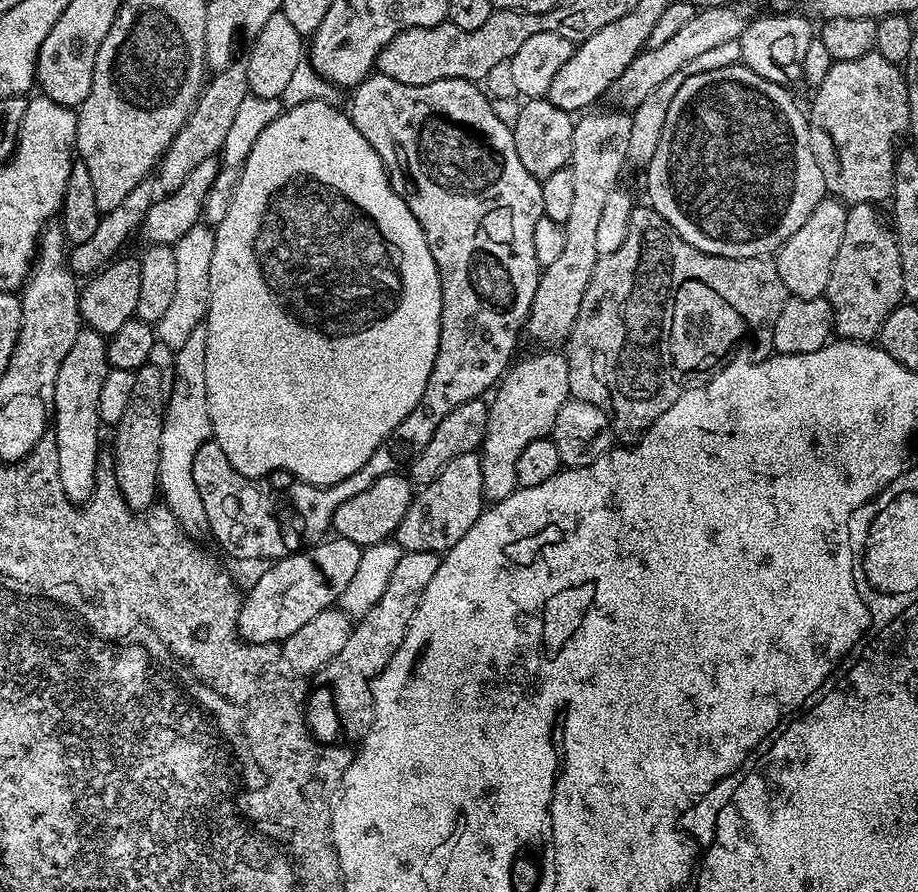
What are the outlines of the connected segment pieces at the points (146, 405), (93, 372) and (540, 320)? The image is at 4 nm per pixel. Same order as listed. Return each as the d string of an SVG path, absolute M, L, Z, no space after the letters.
M149 362L135 369L135 374L134 394L130 394L130 402L126 402L126 414L122 414L120 423L114 428L114 467L122 498L133 512L143 514L158 500L160 443L166 419L166 372L156 362Z
M84 326L78 338L74 338L74 346L70 346L66 358L62 358L62 366L58 366L58 378L54 382L51 407L54 409L54 432L56 428L58 478L68 501L77 506L92 497L96 485L96 470L102 455L98 394L102 394L102 382L109 367L107 339L101 332Z
M597 110L589 111L587 114L581 115L579 119L572 125L572 159L570 161L570 167L574 170L574 203L572 203L572 209L570 218L566 218L564 225L564 233L566 234L566 243L564 243L562 249L562 255L557 258L555 262L550 262L550 266L546 266L542 269L540 274L540 281L538 282L538 290L534 290L534 300L528 311L528 318L526 321L526 332L529 332L534 339L537 340L537 345L540 346L560 346L567 341L568 336L572 332L572 327L576 325L576 319L578 318L578 310L582 306L582 294L586 294L586 286L590 286L590 278L594 274L594 266L596 261L600 259L598 254L597 245L597 231L600 225L600 219L602 210L606 207L606 202L610 199L610 194L617 191L618 185L616 184L620 180L620 175L624 172L624 164L629 163L628 151L630 150L630 130L632 129L631 115L626 111L624 112L596 112Z

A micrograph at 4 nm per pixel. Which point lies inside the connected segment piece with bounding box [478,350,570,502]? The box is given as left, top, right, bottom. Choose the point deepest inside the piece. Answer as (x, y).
(531, 392)

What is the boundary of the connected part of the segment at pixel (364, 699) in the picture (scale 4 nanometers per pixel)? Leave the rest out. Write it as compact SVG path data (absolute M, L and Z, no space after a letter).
M405 552L394 566L394 574L386 582L386 590L365 616L355 621L346 646L329 662L323 670L322 679L332 687L332 704L336 707L336 716L340 719L340 728L356 742L363 741L364 735L374 722L374 698L372 697L372 679L394 658L402 638L406 638L408 623L412 620L418 602L434 578L441 557L435 552Z

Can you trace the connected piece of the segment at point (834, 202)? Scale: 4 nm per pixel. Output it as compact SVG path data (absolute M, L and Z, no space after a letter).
M825 198L814 206L814 214L790 234L790 238L775 253L774 259L778 278L782 278L782 286L786 286L789 297L818 298L824 296L830 282L830 270L834 270L834 258L838 258L838 250L842 246L842 233L846 231L846 214L849 205L843 200Z

